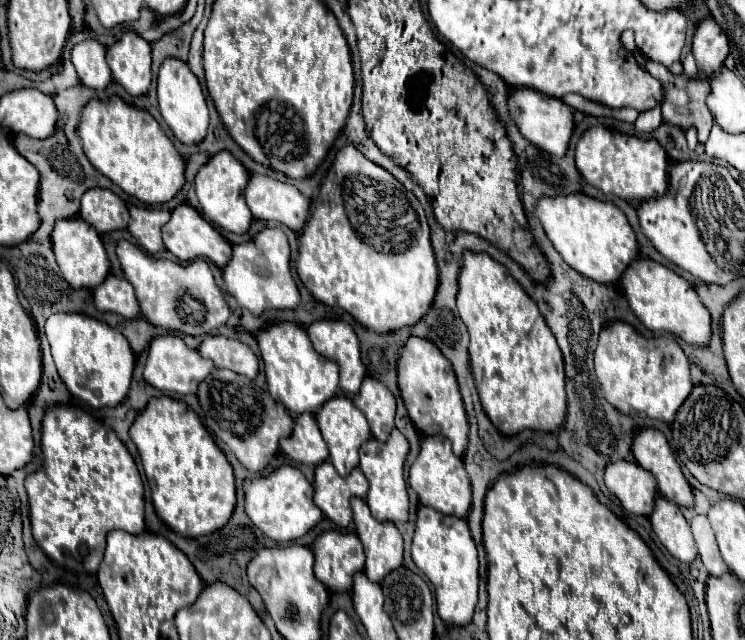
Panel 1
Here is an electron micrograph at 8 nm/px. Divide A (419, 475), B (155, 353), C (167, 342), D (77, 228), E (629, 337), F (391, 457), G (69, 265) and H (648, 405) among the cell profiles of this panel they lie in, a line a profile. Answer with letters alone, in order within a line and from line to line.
A
B C
D G
E H
F

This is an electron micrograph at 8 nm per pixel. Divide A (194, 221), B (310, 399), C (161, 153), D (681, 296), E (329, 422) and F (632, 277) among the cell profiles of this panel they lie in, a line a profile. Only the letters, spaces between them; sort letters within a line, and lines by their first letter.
A
B
C
D F
E

